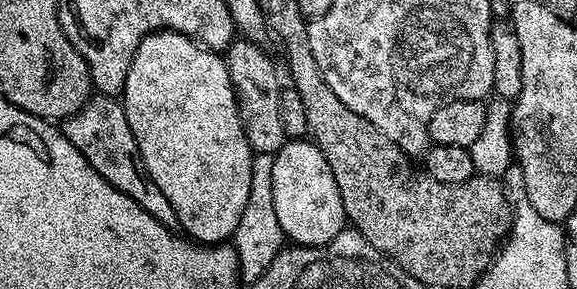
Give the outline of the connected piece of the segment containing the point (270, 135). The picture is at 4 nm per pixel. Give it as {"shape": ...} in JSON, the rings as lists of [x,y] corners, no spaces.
{"shape":[[[235,38],[226,48],[224,58],[228,65],[228,77],[232,77],[232,85],[238,98],[238,112],[242,118],[244,133],[248,137],[248,145],[255,155],[274,155],[288,141],[284,125],[280,122],[282,87],[278,83],[278,71],[274,68],[273,61],[258,46],[255,40]]]}

